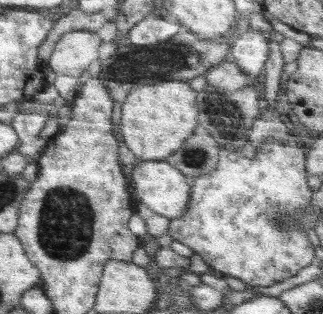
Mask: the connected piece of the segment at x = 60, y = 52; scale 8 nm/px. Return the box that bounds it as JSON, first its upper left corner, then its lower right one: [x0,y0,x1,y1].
[50,30,105,77]

